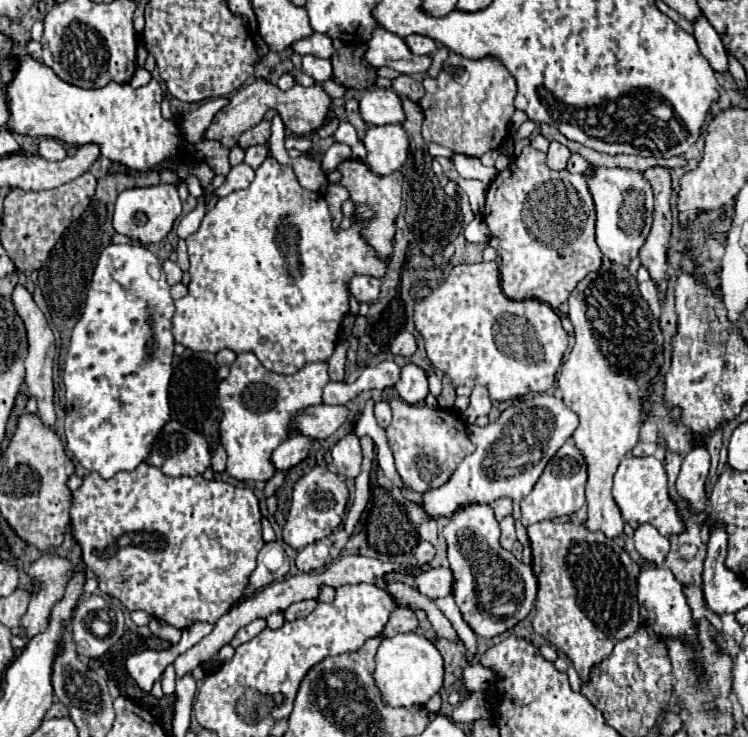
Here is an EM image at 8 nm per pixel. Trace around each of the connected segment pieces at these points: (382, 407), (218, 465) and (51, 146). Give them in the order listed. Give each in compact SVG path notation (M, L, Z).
M380 400L380 402L376 402L376 408L374 408L374 414L376 414L376 420L378 420L378 424L382 426L382 428L386 428L388 424L390 424L390 406L388 406L388 402L384 402L384 400Z
M218 446L216 452L214 452L214 456L212 456L212 470L216 474L222 474L226 470L226 452L224 452L222 446Z
M42 138L38 154L42 158L46 158L46 160L62 160L62 158L66 158L66 150L64 150L62 142L58 142L54 138Z

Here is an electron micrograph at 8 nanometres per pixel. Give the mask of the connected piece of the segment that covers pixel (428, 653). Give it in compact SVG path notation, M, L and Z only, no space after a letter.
M408 632L396 634L392 638L382 638L376 652L376 686L382 692L382 698L390 706L414 706L426 704L440 688L444 680L444 666L438 648L424 636Z

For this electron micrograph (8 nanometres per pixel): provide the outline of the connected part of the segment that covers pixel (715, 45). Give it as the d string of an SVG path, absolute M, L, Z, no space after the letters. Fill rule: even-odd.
M698 16L694 20L694 38L698 42L700 54L710 62L710 66L716 72L724 72L728 68L726 48L720 40L720 34L710 26L710 22L704 16Z

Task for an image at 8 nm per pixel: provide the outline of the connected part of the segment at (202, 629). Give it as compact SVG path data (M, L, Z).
M196 622L194 626L186 628L182 632L182 640L178 642L178 652L184 654L186 650L190 650L190 646L194 646L194 642L200 642L206 634L210 634L212 628L214 628L214 624L208 624L208 622Z

